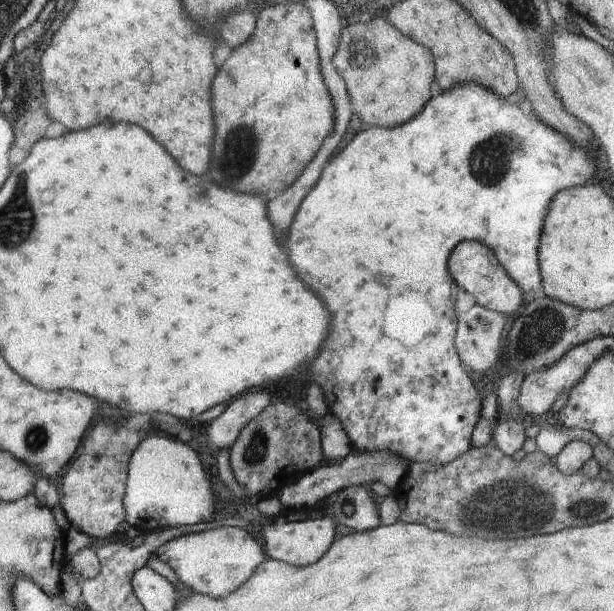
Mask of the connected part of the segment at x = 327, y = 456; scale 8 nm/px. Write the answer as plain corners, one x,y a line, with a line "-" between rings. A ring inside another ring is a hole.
326,412
323,416
322,428
319,431
324,462
340,463
352,452
349,438
338,424
338,419
332,418
332,412

